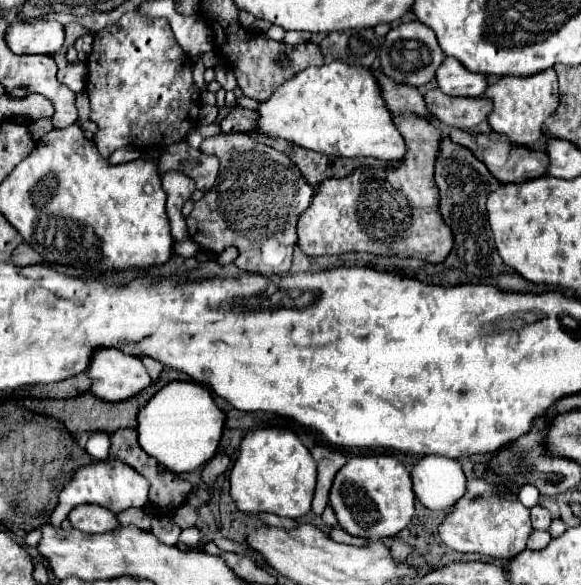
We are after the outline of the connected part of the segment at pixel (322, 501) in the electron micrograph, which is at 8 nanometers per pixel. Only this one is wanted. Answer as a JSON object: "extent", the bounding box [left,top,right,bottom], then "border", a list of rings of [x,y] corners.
{"extent":[312,447,346,515],"border":[[[314,447],[312,457],[318,463],[318,485],[316,485],[316,493],[314,493],[314,501],[312,501],[312,511],[316,515],[320,515],[328,505],[334,475],[346,463],[346,457],[328,447]]]}

